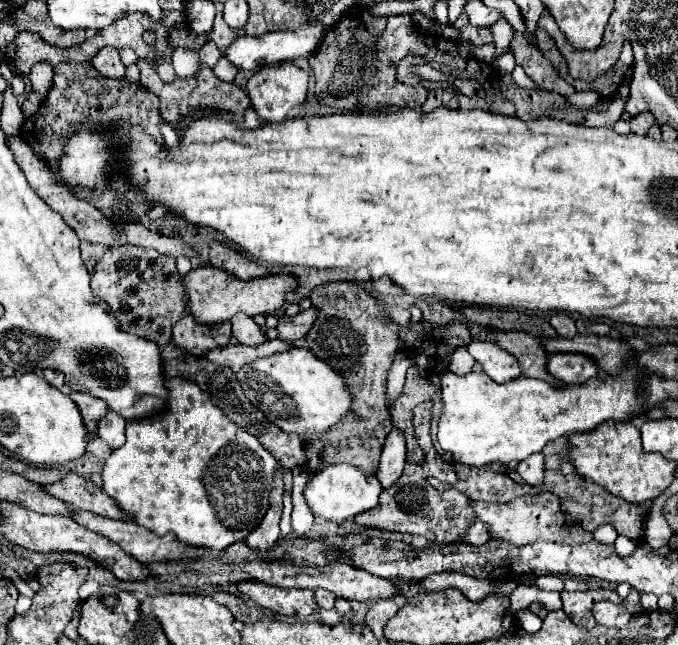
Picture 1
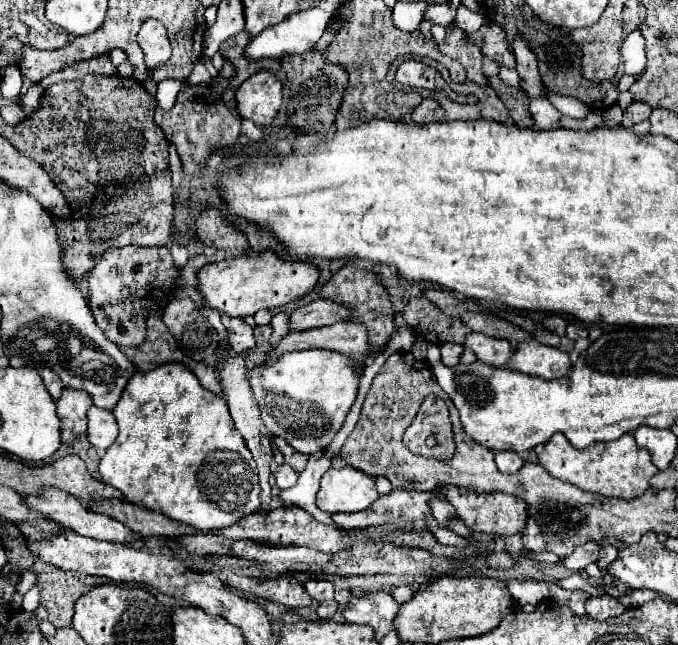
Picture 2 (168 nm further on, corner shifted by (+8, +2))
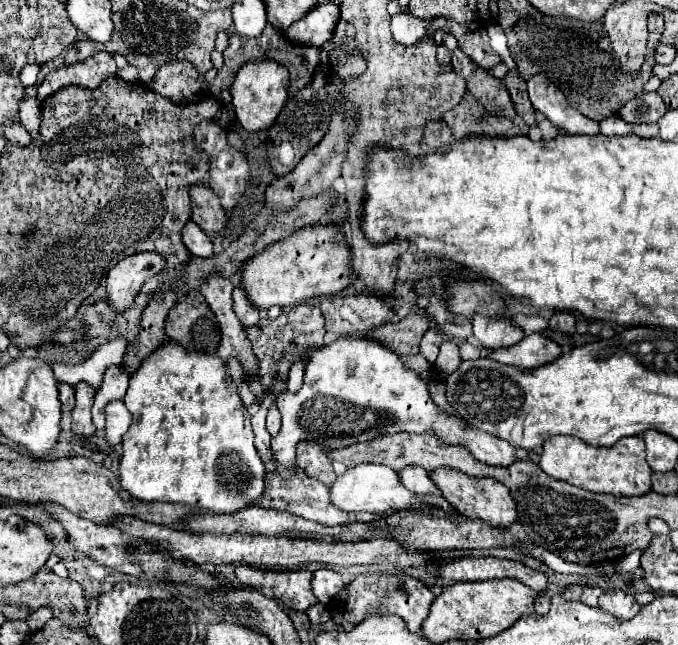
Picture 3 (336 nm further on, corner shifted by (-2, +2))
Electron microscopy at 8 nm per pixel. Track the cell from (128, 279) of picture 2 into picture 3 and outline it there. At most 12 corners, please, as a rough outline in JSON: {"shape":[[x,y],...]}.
{"shape":[[152,252],[124,258],[108,272],[106,298],[128,310],[164,260]]}

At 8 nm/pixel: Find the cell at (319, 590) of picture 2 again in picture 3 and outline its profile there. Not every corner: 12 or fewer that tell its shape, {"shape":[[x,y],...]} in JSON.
{"shape":[[314,572],[312,592],[328,604],[344,588],[338,572]]}

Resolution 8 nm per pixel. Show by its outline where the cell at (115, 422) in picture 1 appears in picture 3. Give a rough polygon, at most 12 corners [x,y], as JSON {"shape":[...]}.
{"shape":[[112,400],[106,412],[106,438],[120,444],[130,426],[122,400]]}

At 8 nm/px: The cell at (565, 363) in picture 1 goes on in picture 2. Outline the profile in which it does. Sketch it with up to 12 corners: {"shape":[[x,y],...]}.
{"shape":[[526,342],[508,362],[544,380],[570,374],[570,356]]}

